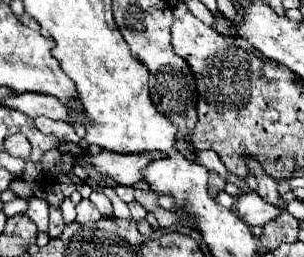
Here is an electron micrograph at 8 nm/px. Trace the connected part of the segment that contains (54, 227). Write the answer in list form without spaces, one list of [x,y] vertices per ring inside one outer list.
[[[51,208],[51,212],[49,212],[49,236],[51,238],[59,236],[63,232],[63,226],[65,226],[65,222],[61,218],[61,210],[59,208]]]

